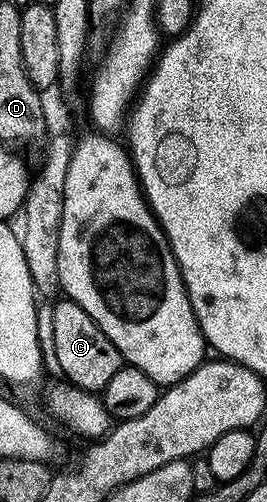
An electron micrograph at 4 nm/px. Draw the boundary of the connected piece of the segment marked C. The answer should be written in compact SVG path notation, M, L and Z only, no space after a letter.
M61 298L54 304L50 312L50 348L54 351L54 360L62 371L61 379L67 384L74 384L86 392L101 393L108 384L112 374L124 367L120 350L116 350L114 343L92 322L88 310L69 298Z

